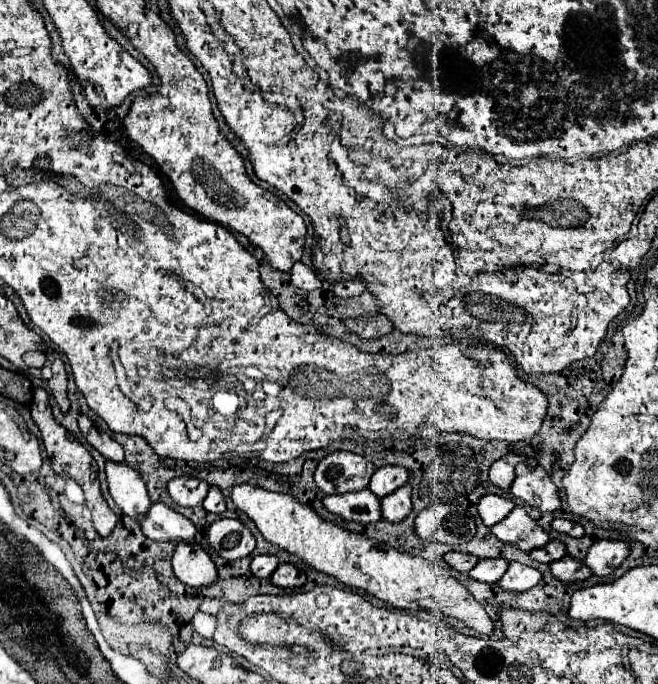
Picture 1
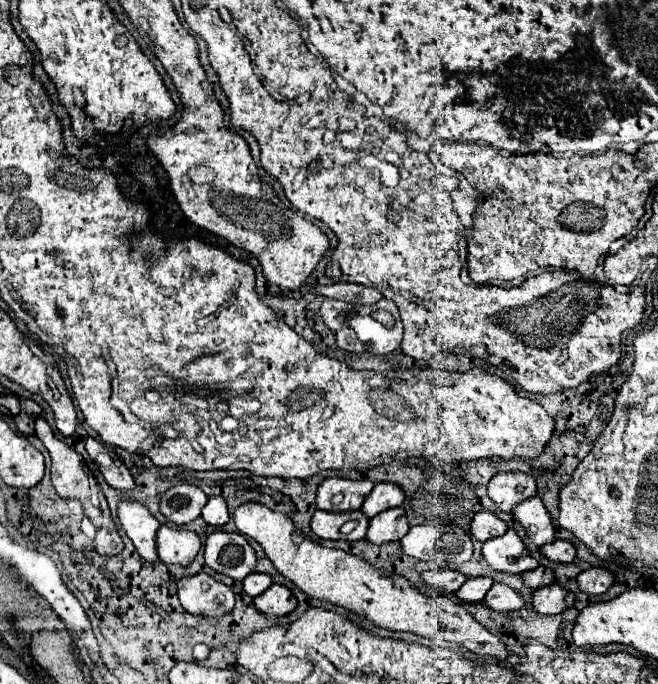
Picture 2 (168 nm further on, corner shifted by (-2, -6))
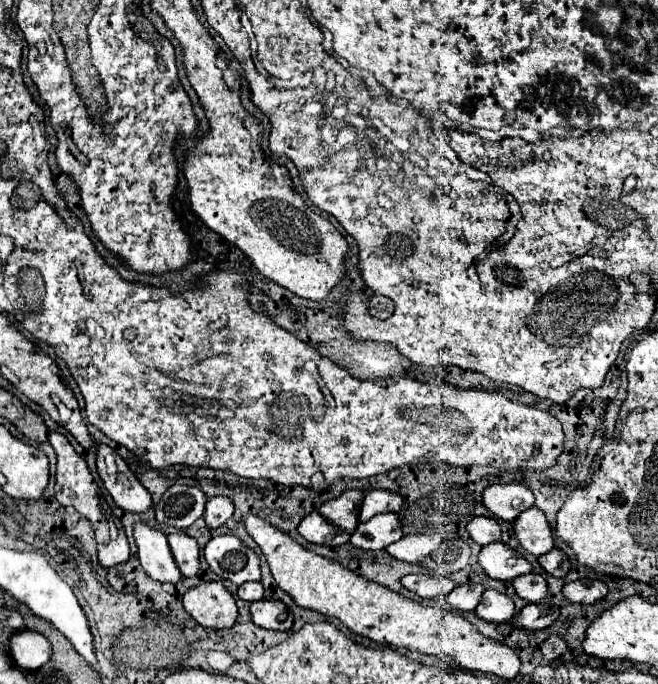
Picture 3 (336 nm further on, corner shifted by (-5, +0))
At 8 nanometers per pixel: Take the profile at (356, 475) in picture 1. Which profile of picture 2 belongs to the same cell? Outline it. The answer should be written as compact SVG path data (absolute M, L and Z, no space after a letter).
M328 478L318 486L316 508L324 512L354 512L362 508L364 498L372 490L372 482L364 480L346 480L346 478Z

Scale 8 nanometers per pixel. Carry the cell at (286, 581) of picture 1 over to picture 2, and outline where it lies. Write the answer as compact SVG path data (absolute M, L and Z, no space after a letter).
M272 584L264 594L254 598L254 606L258 612L262 612L266 616L278 618L278 616L290 614L296 608L296 598L290 594L290 590L286 586Z

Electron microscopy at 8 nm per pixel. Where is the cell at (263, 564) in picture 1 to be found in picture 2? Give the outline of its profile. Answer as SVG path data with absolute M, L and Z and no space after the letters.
M252 572L252 574L250 574L248 578L244 578L244 582L242 582L244 592L246 592L248 596L252 596L252 598L260 596L262 592L266 592L266 590L270 588L270 584L272 584L270 576L266 576L266 574L258 574L258 572Z

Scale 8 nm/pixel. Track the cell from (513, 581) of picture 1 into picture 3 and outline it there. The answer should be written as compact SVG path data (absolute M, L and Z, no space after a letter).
M489 588L483 592L483 598L475 608L475 614L489 622L507 622L515 616L515 604L507 594Z

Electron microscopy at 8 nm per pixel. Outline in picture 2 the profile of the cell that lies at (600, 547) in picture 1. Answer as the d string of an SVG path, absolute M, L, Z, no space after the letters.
M588 568L580 572L576 580L578 580L578 588L590 596L604 594L614 584L614 578L606 568Z

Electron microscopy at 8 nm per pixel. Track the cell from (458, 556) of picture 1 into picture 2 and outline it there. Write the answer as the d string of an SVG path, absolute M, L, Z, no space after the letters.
M428 570L428 572L422 572L420 576L426 586L438 592L456 592L466 582L466 576L454 570Z

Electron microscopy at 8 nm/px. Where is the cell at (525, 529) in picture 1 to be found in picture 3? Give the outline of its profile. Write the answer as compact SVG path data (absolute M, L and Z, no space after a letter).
M493 542L479 552L479 564L487 572L487 576L497 580L513 580L515 576L527 574L533 570L531 562L519 554L515 548L509 548L505 542Z

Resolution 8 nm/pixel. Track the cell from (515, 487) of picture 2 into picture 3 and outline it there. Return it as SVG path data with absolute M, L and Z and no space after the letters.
M525 482L491 484L483 490L483 504L501 520L515 520L523 510L531 508L535 496Z

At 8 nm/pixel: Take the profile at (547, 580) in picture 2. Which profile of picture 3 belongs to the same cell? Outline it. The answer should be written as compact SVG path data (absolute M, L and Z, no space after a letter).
M537 572L521 574L519 578L513 580L513 586L515 586L515 592L527 602L539 602L547 596L547 582Z

